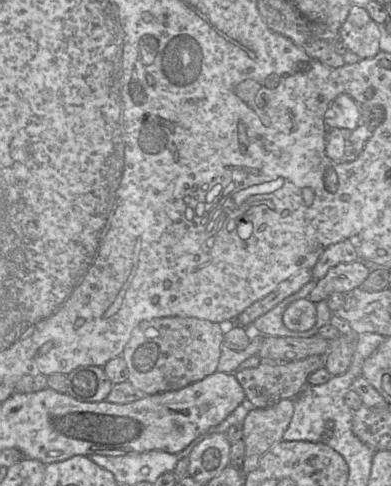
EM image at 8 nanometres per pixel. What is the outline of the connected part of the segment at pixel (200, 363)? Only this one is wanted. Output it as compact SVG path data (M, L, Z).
M180 316L140 322L122 353L128 368L128 381L135 388L152 395L179 390L204 379L217 371L225 328L229 325Z

